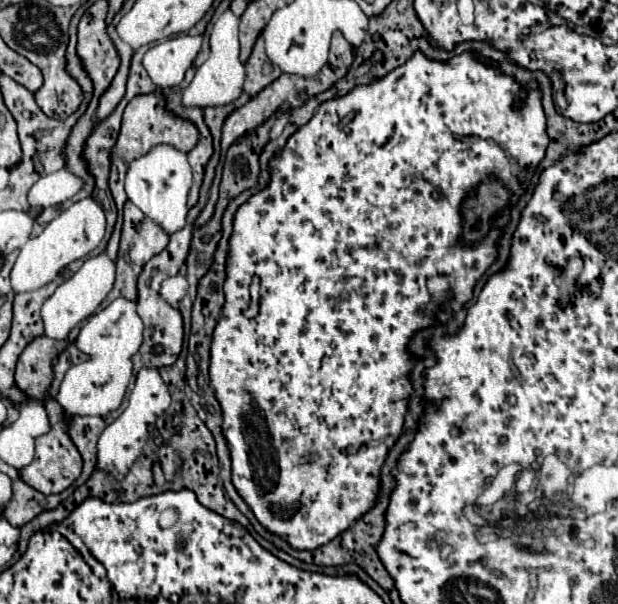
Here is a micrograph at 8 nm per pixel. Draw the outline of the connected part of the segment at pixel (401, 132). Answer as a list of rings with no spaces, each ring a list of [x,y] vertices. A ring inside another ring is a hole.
[[[463,53],[451,59],[451,63],[437,63],[429,61],[425,55],[413,55],[403,67],[397,67],[387,77],[377,79],[367,87],[355,87],[355,91],[351,91],[351,95],[345,95],[343,99],[331,99],[323,103],[315,111],[313,119],[289,137],[283,153],[273,157],[271,185],[265,191],[253,195],[235,213],[233,235],[229,241],[231,251],[227,261],[227,301],[223,307],[223,319],[219,319],[211,343],[211,387],[215,389],[215,395],[223,409],[223,435],[231,449],[233,485],[237,493],[251,507],[257,521],[269,533],[285,539],[293,549],[313,551],[317,547],[327,545],[331,539],[335,539],[335,535],[351,527],[351,523],[355,523],[355,519],[359,519],[363,511],[369,511],[371,503],[375,503],[375,493],[379,489],[379,469],[403,427],[407,397],[411,393],[411,383],[407,375],[409,367],[413,367],[413,361],[407,355],[405,345],[417,329],[433,323],[431,303],[427,299],[427,277],[446,275],[454,281],[456,299],[451,305],[452,314],[471,299],[471,291],[477,279],[489,269],[497,255],[495,239],[499,237],[499,229],[509,221],[509,213],[503,213],[501,219],[493,221],[493,229],[483,243],[479,243],[477,247],[461,247],[459,205],[463,195],[467,195],[485,175],[493,173],[503,179],[503,183],[513,191],[515,201],[525,189],[531,171],[543,159],[549,139],[545,133],[545,113],[541,107],[539,87],[535,83],[527,85],[529,97],[519,111],[513,109],[517,91],[517,81],[503,75],[501,71],[497,71],[497,67],[477,55]],[[255,275],[261,279],[261,307],[255,319],[247,319],[243,315],[241,303],[249,305],[249,285]],[[313,453],[317,453],[319,457],[313,459]]]

